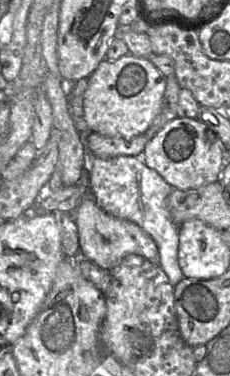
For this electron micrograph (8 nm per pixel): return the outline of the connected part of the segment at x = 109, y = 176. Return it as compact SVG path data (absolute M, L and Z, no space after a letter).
M88 153L86 182L89 185L89 193L104 211L114 217L139 225L152 237L158 248L159 265L168 276L170 283L175 286L181 281L184 275L178 263L179 226L172 220L167 207L167 200L173 188L164 178L149 168L141 157L118 156L111 159L101 159Z

